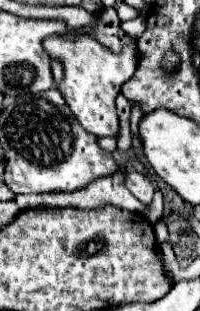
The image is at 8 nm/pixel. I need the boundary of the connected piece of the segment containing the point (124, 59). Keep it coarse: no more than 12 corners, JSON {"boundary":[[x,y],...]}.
{"boundary":[[63,34],[45,50],[79,124],[119,134],[115,98],[135,74],[135,44],[113,52]]}

